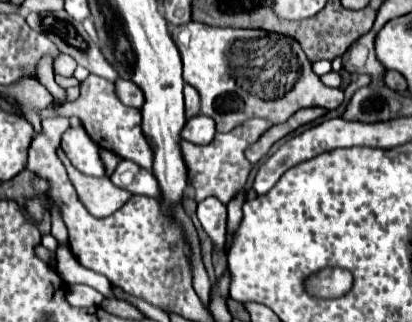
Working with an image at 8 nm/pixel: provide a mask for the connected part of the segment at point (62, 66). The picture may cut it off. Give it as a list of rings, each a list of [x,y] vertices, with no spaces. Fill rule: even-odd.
[[[61,55],[61,57],[55,61],[55,73],[65,75],[65,77],[71,77],[73,71],[75,71],[75,67],[77,67],[77,63],[75,63],[75,59],[71,59],[69,55]]]

